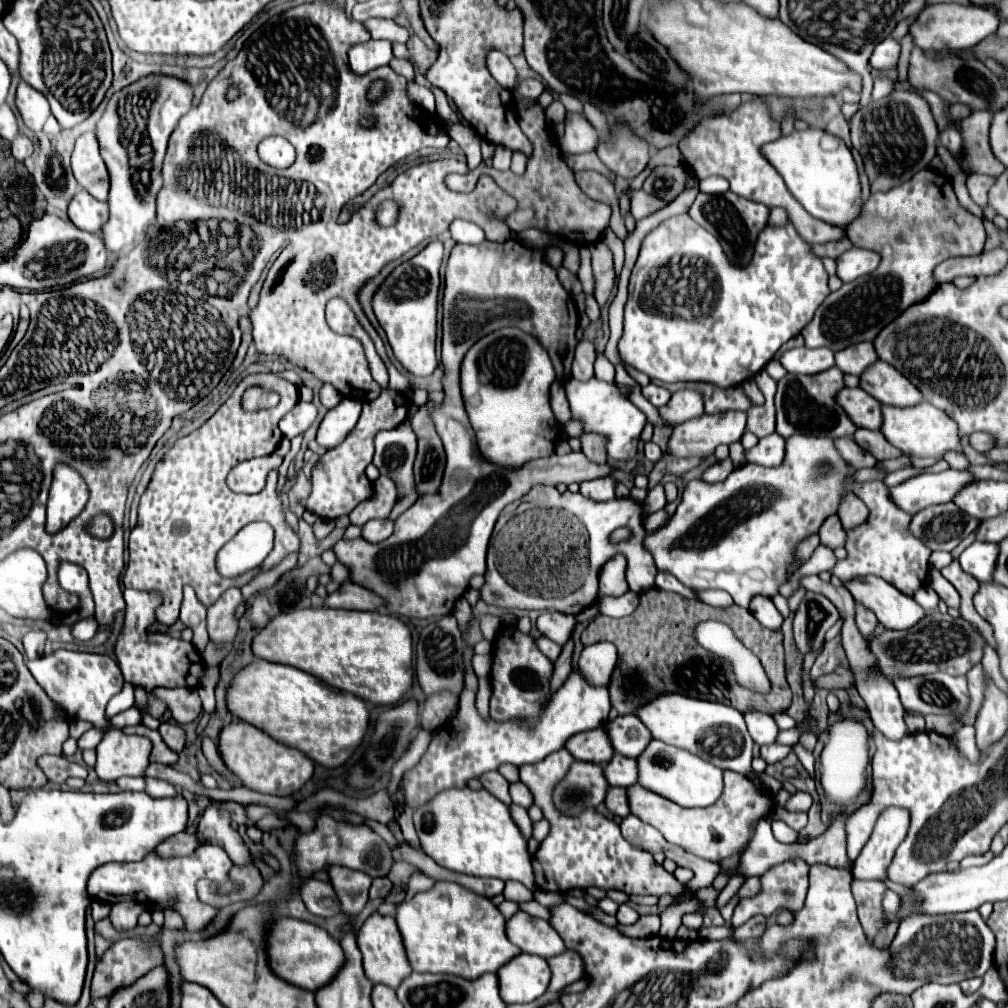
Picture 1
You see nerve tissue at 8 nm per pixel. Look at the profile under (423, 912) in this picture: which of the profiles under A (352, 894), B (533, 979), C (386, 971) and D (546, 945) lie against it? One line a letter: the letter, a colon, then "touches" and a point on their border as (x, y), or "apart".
A: apart
B: touches (507, 962)
C: touches (402, 943)
D: touches (508, 937)

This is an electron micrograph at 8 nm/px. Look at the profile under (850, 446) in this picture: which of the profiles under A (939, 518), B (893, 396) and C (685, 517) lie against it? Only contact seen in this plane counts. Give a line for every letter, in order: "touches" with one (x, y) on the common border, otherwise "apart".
A: apart
B: apart
C: touches (842, 456)

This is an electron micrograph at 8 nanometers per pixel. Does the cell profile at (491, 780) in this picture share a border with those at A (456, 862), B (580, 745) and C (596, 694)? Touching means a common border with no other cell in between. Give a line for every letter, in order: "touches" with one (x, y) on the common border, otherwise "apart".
A: touches (494, 795)
B: apart
C: touches (486, 771)

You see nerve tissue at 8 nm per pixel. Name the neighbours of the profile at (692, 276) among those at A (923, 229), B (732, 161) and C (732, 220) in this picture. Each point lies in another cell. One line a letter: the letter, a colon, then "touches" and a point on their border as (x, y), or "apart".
A: touches (814, 313)
B: touches (798, 234)
C: touches (720, 242)

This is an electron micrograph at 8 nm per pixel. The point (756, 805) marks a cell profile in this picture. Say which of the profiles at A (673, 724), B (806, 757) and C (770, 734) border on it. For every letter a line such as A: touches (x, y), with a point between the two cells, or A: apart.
A: touches (734, 771)
B: apart
C: apart

